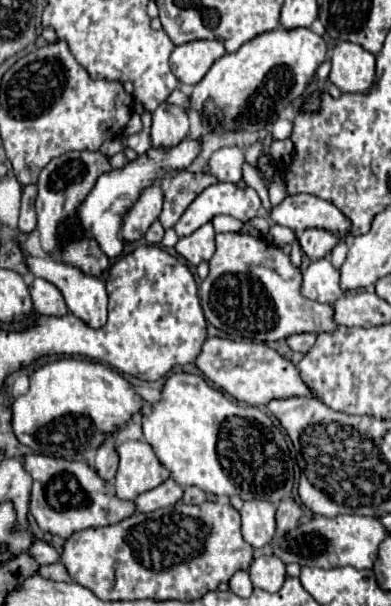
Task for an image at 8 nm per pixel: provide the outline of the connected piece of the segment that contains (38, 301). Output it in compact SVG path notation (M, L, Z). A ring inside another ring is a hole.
M34 279L34 283L30 285L30 295L38 315L64 317L68 313L62 293L46 279Z

